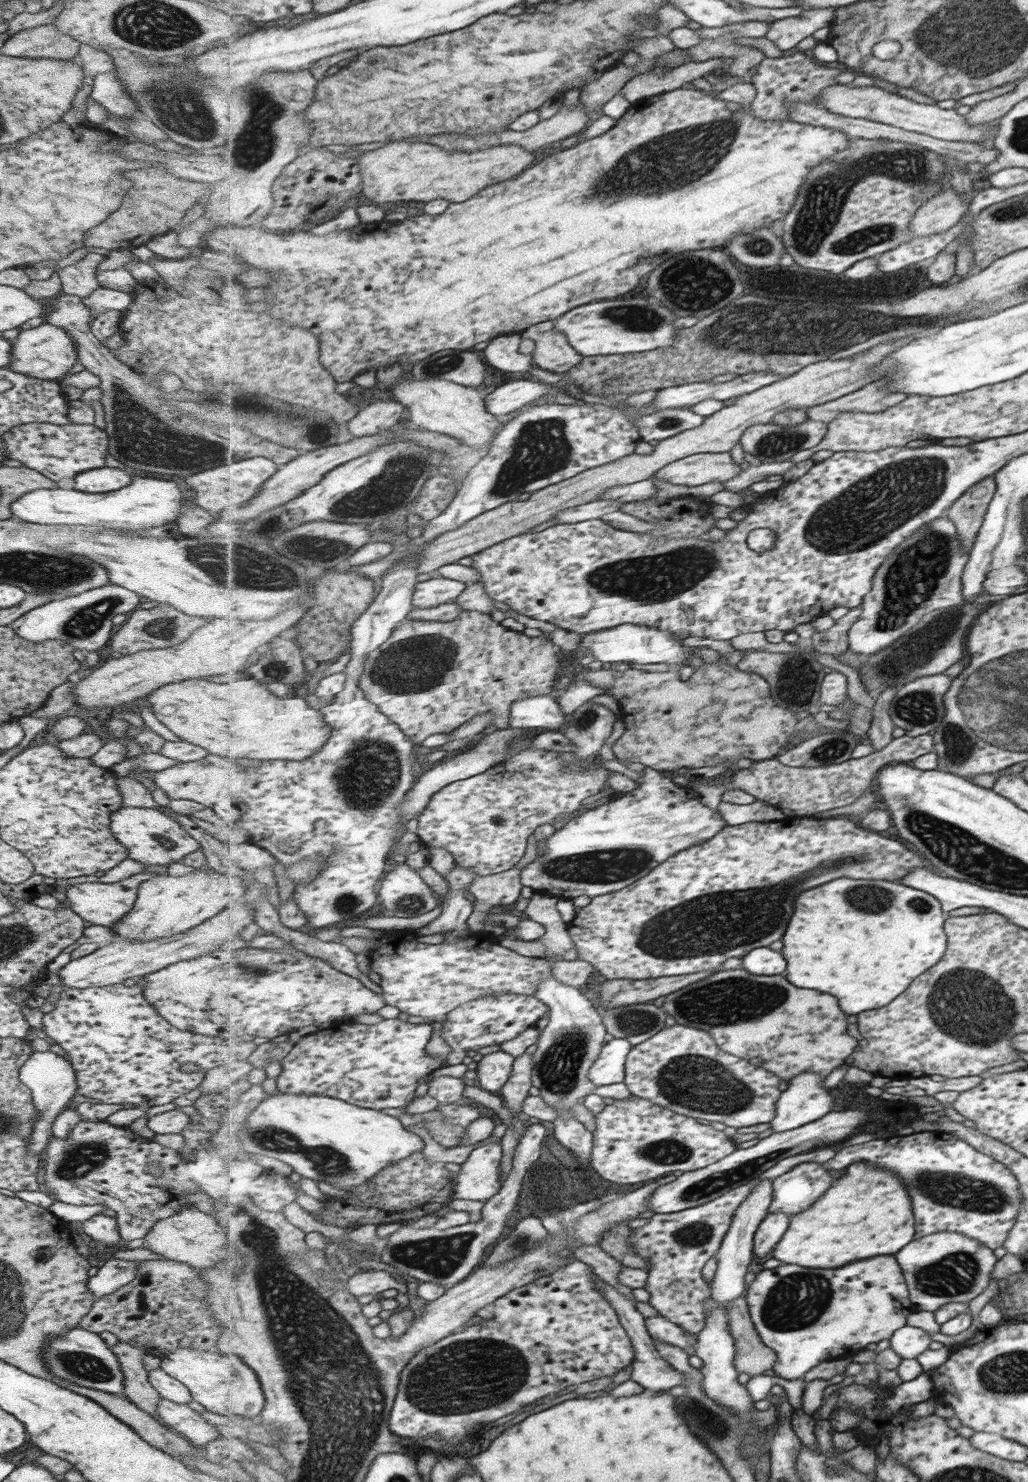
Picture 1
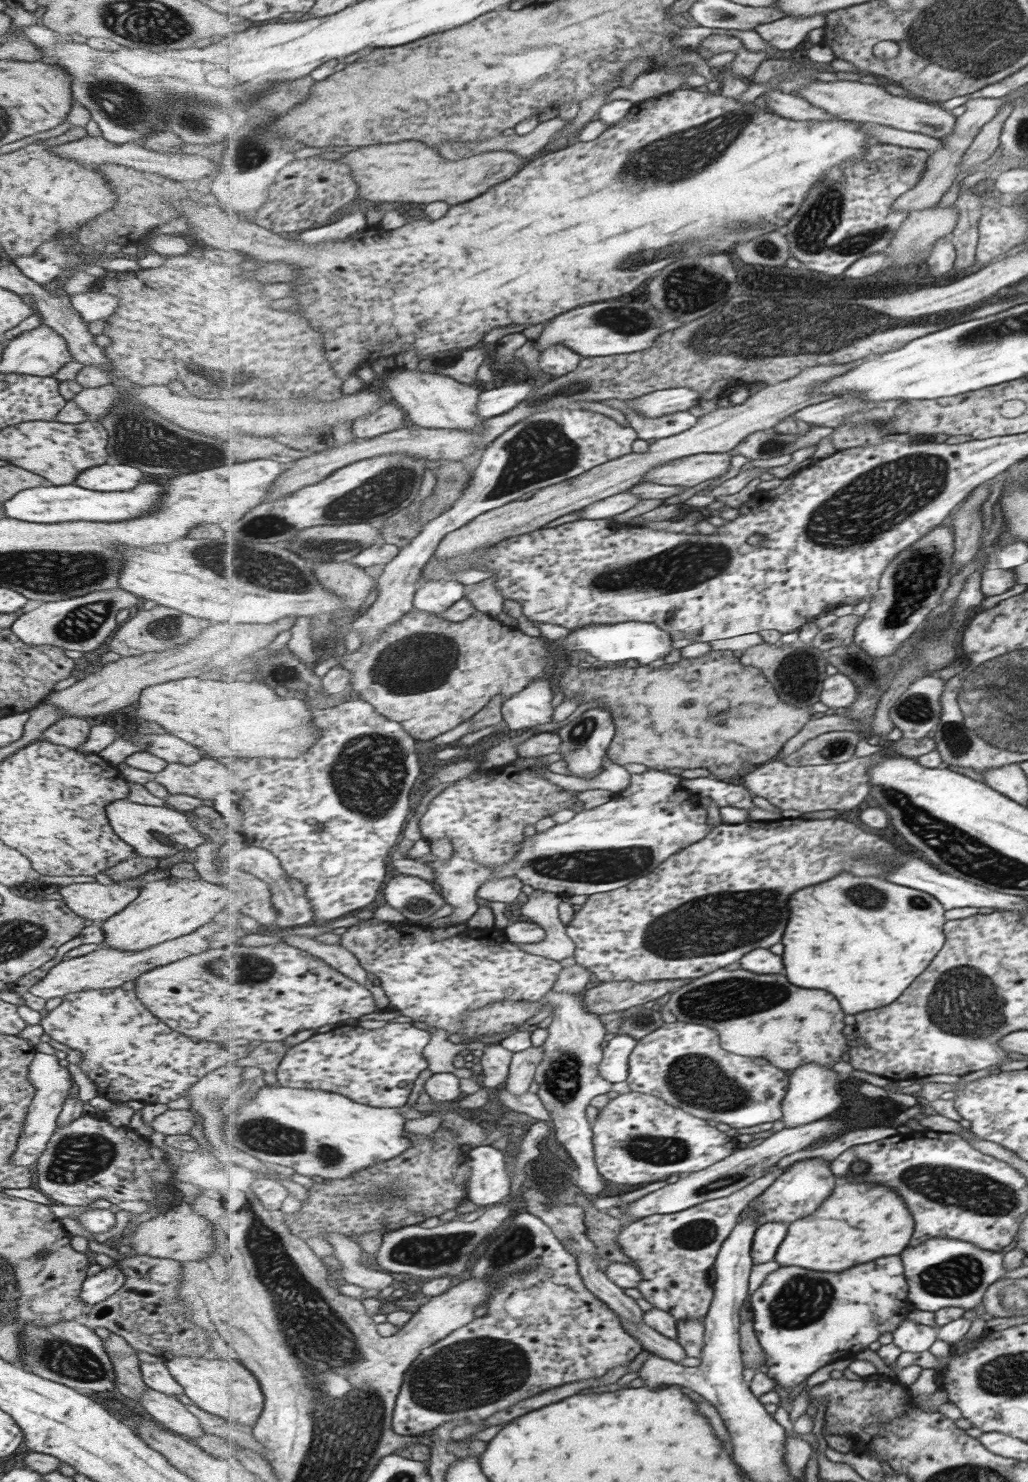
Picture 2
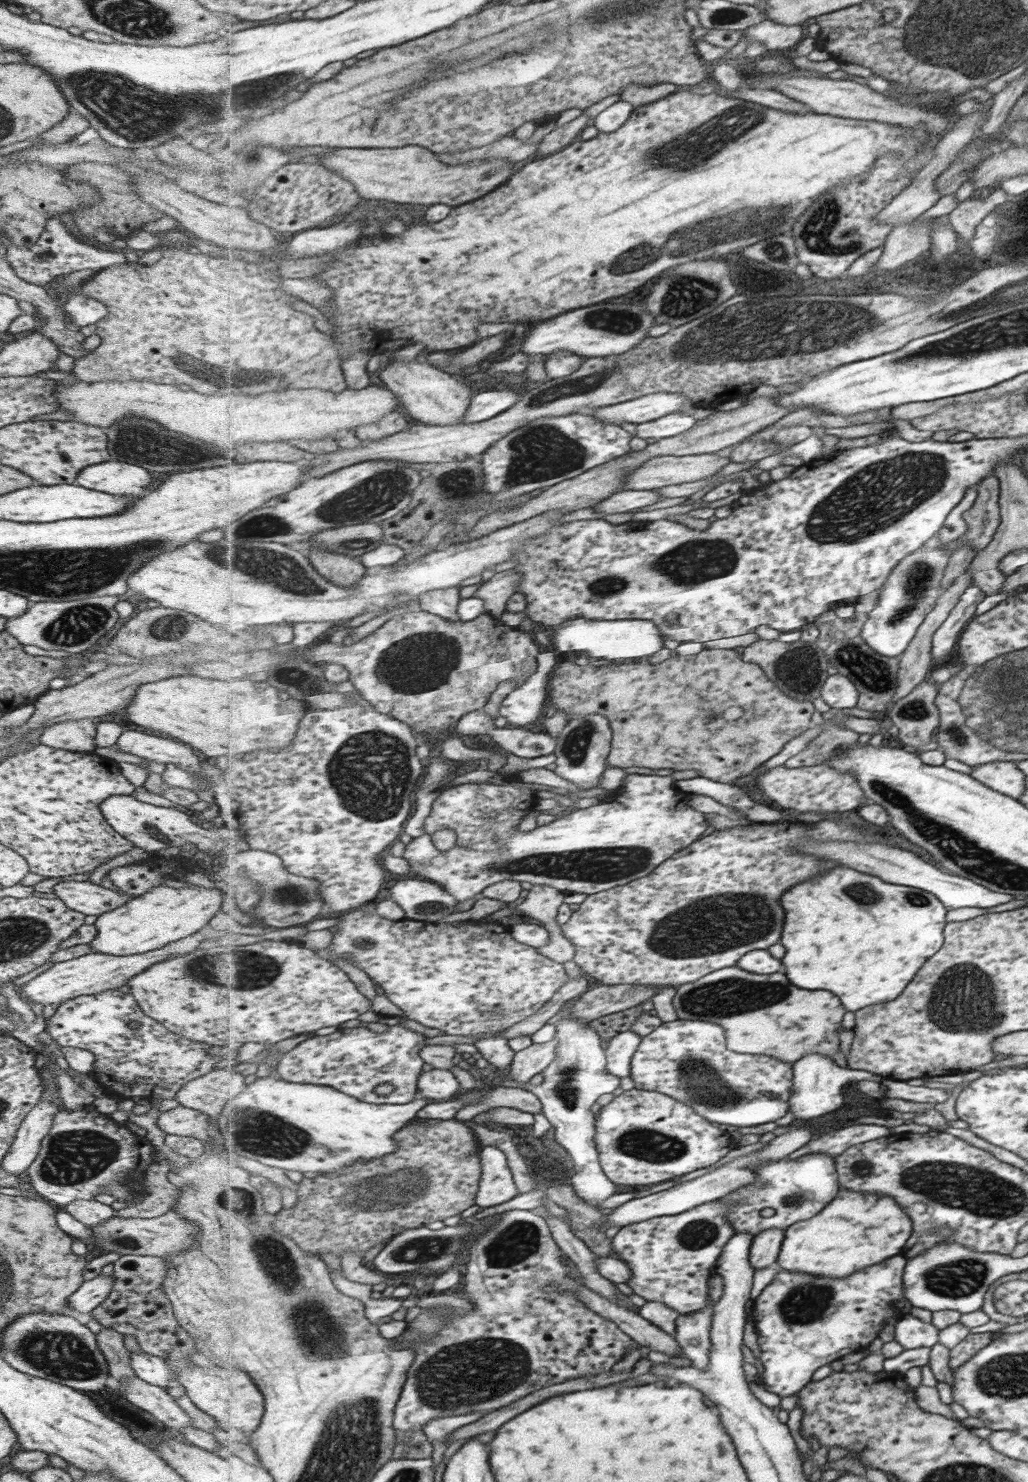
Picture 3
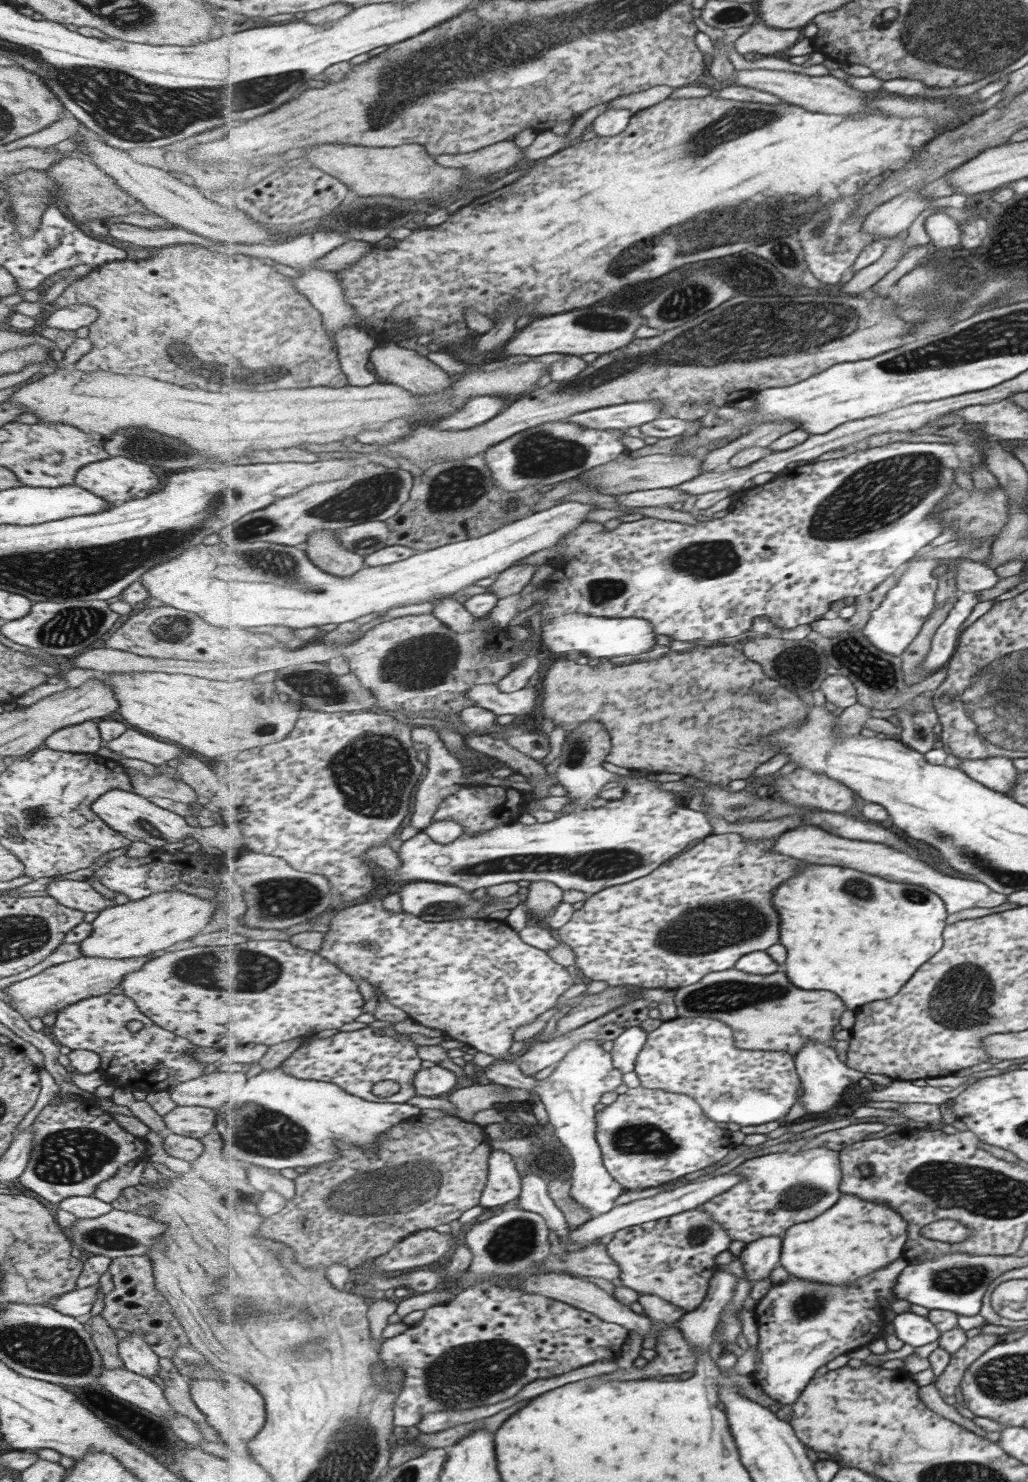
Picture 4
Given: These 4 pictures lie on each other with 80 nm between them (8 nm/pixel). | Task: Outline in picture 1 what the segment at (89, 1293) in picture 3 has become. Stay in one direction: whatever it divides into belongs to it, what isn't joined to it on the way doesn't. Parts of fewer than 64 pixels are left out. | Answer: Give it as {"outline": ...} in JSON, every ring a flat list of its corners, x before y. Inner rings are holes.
{"outline":[[112,1258,99,1263,97,1274,87,1280,87,1291,95,1299,115,1293,135,1278,136,1262]]}

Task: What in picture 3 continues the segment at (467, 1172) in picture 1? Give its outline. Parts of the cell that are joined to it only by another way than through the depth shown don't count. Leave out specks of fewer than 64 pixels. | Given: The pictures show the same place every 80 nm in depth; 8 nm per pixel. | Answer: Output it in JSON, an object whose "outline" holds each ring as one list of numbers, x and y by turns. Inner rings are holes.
{"outline":[[491,1145,482,1147,482,1165,484,1174,476,1198,477,1206,485,1213,515,1204,520,1193,509,1168,507,1154]]}

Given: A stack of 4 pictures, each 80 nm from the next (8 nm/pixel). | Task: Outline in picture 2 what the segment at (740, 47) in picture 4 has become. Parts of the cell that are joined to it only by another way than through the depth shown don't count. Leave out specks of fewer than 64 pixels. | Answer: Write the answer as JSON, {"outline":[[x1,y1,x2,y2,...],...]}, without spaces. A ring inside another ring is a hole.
{"outline":[[785,16,775,22,759,25,755,31,775,49,793,50,808,38,811,30,827,26,826,16]]}

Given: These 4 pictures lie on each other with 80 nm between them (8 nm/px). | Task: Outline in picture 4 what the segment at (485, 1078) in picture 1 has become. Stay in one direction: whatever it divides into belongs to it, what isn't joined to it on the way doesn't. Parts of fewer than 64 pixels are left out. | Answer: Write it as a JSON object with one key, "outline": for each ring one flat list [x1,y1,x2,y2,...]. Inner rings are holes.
{"outline":[[371,898,368,901,352,905,339,911,332,919,328,921,330,929,324,934,323,942,318,953,324,956,327,960,332,961,333,964,340,965,342,969,349,976,353,977,353,980,362,982,366,980,373,986,382,991,387,1001,393,1006,404,1010,408,1016,429,1028,435,1028,440,1030,444,1034,447,1034,455,1040,459,1040,465,1044,471,1045,478,1051,489,1054,495,1058,495,1060,503,1060,510,1058,510,1055,505,1055,505,1052,513,1046,513,1034,525,1026,525,1024,533,1024,537,1020,537,1016,545,1014,547,1010,551,1010,555,1006,555,1002,575,984,575,978,571,976,571,972,567,970,565,965,559,964,546,950,537,948,532,944,524,942,521,938,521,934,517,930,513,930,511,926,505,923,502,915,482,918,482,919,454,919,445,922,427,922,414,914,407,913,406,911,390,912,385,910,383,906,383,899]]}

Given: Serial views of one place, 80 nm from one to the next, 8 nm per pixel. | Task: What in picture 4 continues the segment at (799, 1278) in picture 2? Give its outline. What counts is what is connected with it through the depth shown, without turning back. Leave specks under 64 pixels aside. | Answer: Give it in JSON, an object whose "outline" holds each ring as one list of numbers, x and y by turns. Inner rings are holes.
{"outline":[[899,1258,893,1261,893,1264,889,1264,889,1268,883,1268,881,1272,875,1272,873,1276,869,1278,861,1278,857,1280,855,1284,849,1284,849,1286,831,1286,831,1284,819,1284,819,1282,805,1282,805,1280,791,1280,785,1281,785,1283,773,1284,770,1290,767,1292,759,1302,754,1310,758,1325,759,1325,759,1346,758,1352,759,1357,756,1357,755,1370,751,1375,753,1380,758,1383,762,1390,778,1405,794,1405,799,1400,800,1396,803,1394,804,1390,808,1387,808,1384,817,1376,817,1370,821,1366,825,1366,827,1362,831,1362,835,1356,839,1354,847,1354,855,1348,866,1346,879,1337,881,1337,885,1330,886,1320,884,1317,884,1309,889,1301,895,1299,896,1295,896,1284,898,1283,898,1278,900,1273,908,1267,908,1261,903,1258]]}

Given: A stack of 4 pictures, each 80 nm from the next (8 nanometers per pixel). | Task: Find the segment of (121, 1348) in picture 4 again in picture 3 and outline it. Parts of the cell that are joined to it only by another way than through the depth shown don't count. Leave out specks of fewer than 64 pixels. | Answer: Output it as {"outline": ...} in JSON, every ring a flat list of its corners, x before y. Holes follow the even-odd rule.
{"outline":[[131,1352,128,1354,129,1364,133,1375,149,1384,161,1387,171,1387,173,1383,165,1366,165,1361,155,1355,145,1354,145,1352]]}

